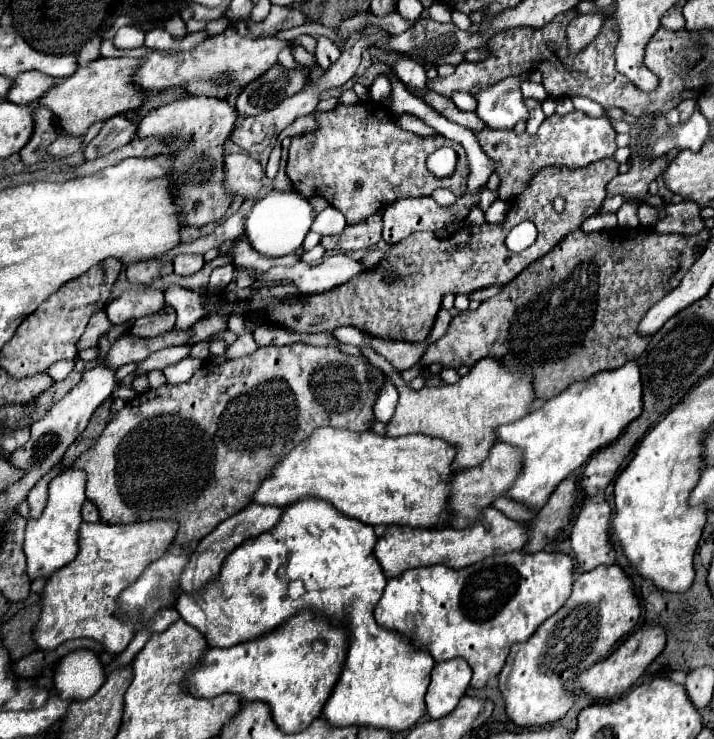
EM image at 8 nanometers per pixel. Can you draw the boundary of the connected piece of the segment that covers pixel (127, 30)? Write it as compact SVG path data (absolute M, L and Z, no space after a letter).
M124 26L116 32L114 36L114 46L118 50L124 50L124 48L138 48L144 44L144 32L136 26Z

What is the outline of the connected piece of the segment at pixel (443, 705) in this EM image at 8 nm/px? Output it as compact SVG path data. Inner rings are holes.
M452 658L438 662L432 670L432 682L426 694L426 712L430 718L442 718L450 714L458 700L464 696L472 678L472 670L466 660Z

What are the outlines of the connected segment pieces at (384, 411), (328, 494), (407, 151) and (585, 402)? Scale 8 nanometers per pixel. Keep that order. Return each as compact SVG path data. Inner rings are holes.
M386 378L386 386L380 391L378 400L374 405L374 417L377 421L388 423L392 418L398 402L398 392L394 388L394 384Z
M324 426L316 428L304 444L298 444L298 448L282 458L252 500L256 504L284 508L298 498L314 496L370 526L404 524L430 528L442 524L450 516L446 504L450 498L450 480L454 476L454 456L456 446L424 434L390 438L378 436L372 430L350 432Z
M374 100L358 102L352 106L340 104L332 112L316 114L320 130L314 132L310 136L310 140L306 140L306 136L294 136L289 147L286 174L288 174L294 190L306 199L313 195L326 198L330 206L338 208L346 216L348 224L358 224L358 222L366 220L368 216L378 212L382 206L386 208L394 200L410 198L410 196L430 196L436 188L448 188L456 196L462 196L466 190L466 178L470 174L470 166L468 166L468 158L466 158L464 148L458 142L448 140L444 136L422 138L418 134L406 132L400 126L396 126L396 122L392 118L394 116L392 116L390 108L386 108L382 102L374 102ZM440 146L452 146L458 154L458 166L446 178L436 178L426 168L426 158L434 150L438 150Z
M634 360L614 370L602 370L588 380L570 384L562 394L550 398L528 416L504 424L496 430L500 442L508 442L524 452L524 468L512 484L510 496L530 508L540 510L556 486L576 468L582 468L592 454L612 444L622 430L642 412L640 368Z

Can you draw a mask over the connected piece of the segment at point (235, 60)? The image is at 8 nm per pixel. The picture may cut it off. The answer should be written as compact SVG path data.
M226 28L222 34L198 44L192 52L178 56L160 56L156 52L142 58L142 66L134 74L134 84L144 90L164 90L182 86L188 94L206 94L214 98L236 98L240 90L252 80L260 78L272 64L278 62L278 52L288 46L274 36L244 38L234 28Z

